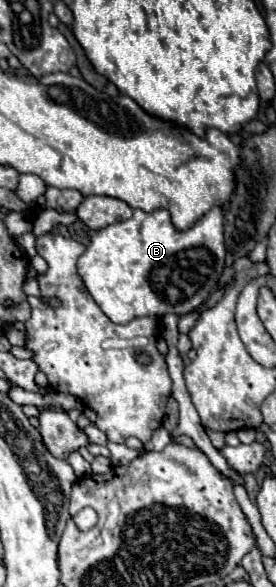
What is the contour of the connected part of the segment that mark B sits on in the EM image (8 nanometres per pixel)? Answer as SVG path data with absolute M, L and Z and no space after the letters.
M213 207L203 215L191 229L177 231L171 223L167 211L159 209L145 213L141 209L133 211L131 219L117 221L99 229L85 247L85 253L77 261L77 271L99 309L117 325L125 325L137 317L163 317L167 313L185 315L199 309L205 299L217 289L217 281L223 273L225 243L223 243L223 211Z

